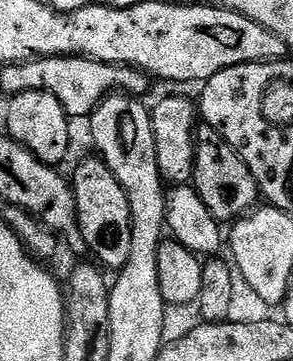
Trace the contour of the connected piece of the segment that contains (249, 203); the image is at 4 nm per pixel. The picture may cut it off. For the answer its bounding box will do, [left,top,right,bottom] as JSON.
[192,124,262,224]

